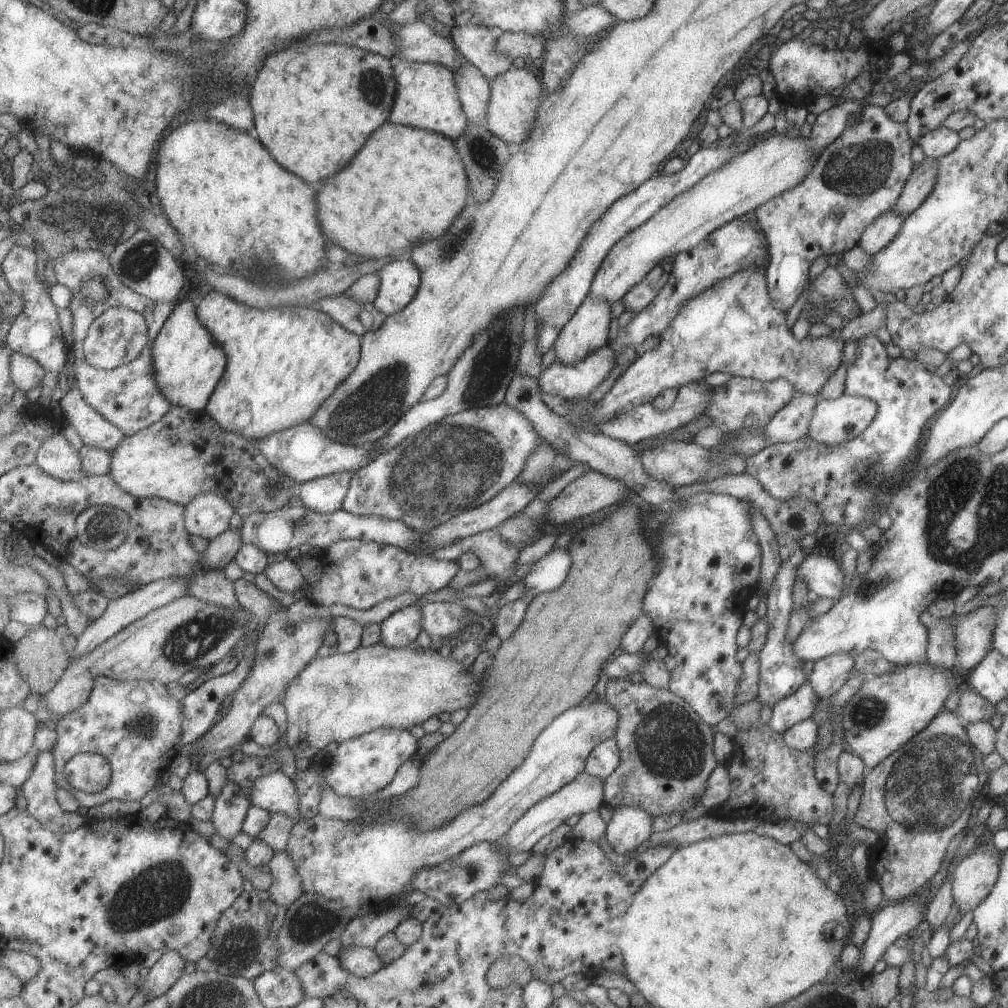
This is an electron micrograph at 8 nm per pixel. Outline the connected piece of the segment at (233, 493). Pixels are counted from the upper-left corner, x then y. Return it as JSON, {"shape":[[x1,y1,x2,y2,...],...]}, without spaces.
{"shape":[[175,407,150,428,125,436,111,456,109,476,121,490,136,498,158,497,186,508,199,494,217,492,228,498,241,518,301,503,299,494,295,494,301,485,279,472,255,441,223,430,211,414,203,411,191,413,187,408]]}

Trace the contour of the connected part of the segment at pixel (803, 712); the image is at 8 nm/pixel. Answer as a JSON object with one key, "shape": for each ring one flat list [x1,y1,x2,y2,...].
{"shape":[[805,682,799,686,796,692,781,698,781,700,777,700,773,704,773,707,771,707,771,718,768,720,767,725,774,732,782,734,793,724,810,719,819,700,813,688,808,682]]}

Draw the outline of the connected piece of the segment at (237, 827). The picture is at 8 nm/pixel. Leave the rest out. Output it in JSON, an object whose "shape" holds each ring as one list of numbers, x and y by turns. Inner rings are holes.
{"shape":[[229,779,221,796,216,799,212,823,217,833,225,836,227,840,233,840,237,834,241,834,252,805,243,788]]}

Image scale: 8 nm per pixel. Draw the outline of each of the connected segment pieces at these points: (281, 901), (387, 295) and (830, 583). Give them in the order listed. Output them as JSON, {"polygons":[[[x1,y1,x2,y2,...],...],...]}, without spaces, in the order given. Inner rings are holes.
{"polygons":[[[281,850,273,856,269,862,275,881,269,888,268,896,279,906,285,906,288,910,293,902,297,902,303,896,303,878,293,862,293,856,289,856,287,850]],[[395,260,379,271,381,288,375,305,385,315,397,314,412,301,421,285,421,272,415,262]],[[806,554,797,566,796,580,803,580,810,595,827,597,837,601,843,585,845,572,837,566,834,556]]]}

